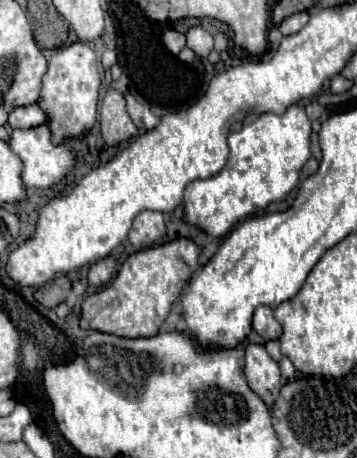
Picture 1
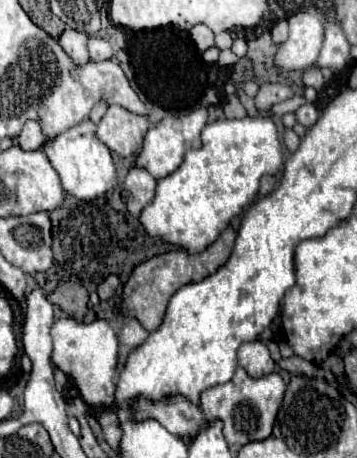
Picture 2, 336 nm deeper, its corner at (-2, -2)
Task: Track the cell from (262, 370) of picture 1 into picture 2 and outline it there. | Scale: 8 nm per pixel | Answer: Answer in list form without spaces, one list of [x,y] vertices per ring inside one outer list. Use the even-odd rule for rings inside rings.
[[[248,342],[238,348],[238,364],[252,376],[262,378],[274,372],[274,360],[268,354],[268,348],[260,342]]]

